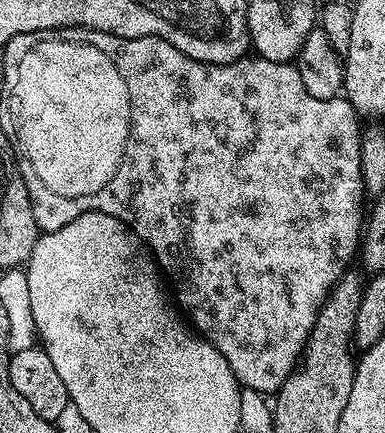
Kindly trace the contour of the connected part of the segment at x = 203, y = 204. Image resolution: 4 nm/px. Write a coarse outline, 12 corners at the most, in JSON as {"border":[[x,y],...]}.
{"border":[[101,32],[129,138],[38,231],[136,224],[244,389],[363,237],[363,126],[296,65]]}

